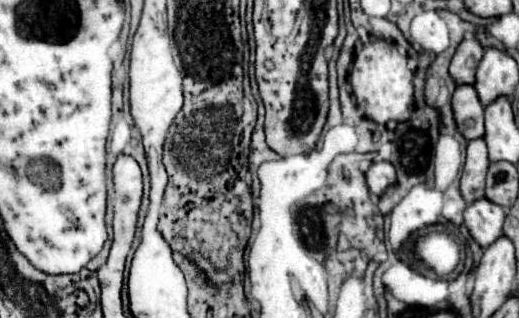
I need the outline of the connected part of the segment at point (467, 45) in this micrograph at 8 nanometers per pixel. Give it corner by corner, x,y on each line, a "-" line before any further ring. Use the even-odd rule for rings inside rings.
467,38
459,44
459,48
451,60
451,66
449,66
449,74
457,86
475,82
475,70
477,70
477,64
481,62
483,54
485,54
485,50
475,38

